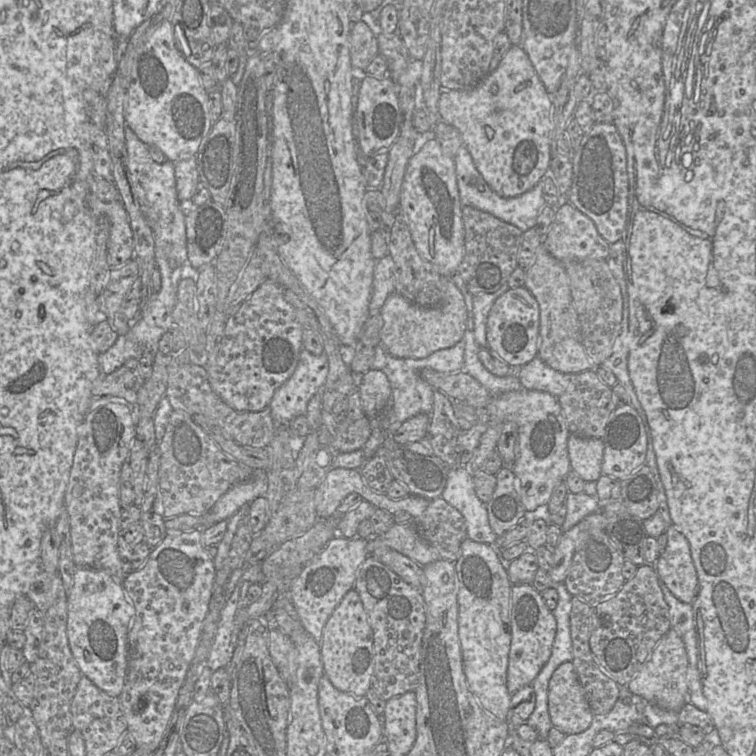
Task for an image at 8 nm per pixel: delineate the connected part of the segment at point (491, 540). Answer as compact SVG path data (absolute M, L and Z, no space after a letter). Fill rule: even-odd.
M463 467L448 470L447 483L441 498L462 514L469 539L495 545L498 536L490 527L485 503L475 493L473 476Z

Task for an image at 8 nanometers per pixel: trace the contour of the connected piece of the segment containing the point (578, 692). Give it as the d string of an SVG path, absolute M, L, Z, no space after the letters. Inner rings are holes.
M564 662L553 672L548 684L548 709L553 726L565 735L584 732L594 717L571 662Z

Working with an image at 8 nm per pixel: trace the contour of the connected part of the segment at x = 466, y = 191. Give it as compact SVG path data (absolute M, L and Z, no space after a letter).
M462 146L458 149L453 158L460 201L463 206L487 212L504 222L516 226L523 232L535 228L540 211L547 205L543 198L544 180L540 180L533 188L519 196L506 198L498 195L489 187L477 170L470 153L465 147Z

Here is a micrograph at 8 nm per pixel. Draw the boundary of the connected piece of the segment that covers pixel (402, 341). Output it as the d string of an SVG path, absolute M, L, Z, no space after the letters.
M450 280L447 281L444 298L438 306L422 307L394 293L386 300L381 315L382 344L391 355L399 358L421 359L437 350L454 346L463 339L466 330L465 300L459 288Z

